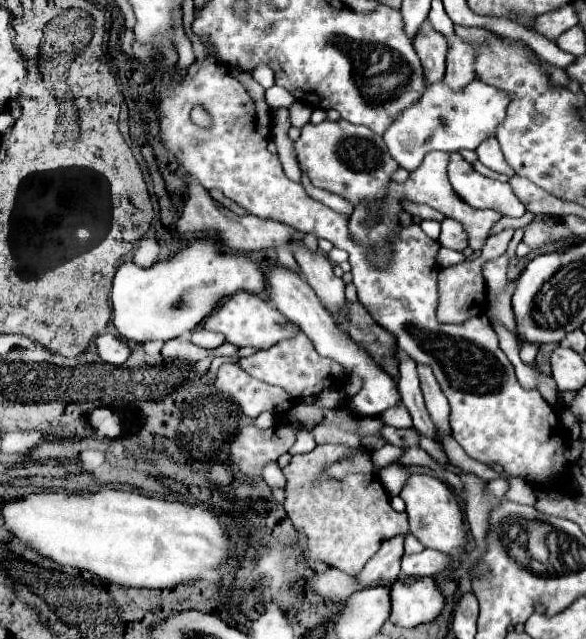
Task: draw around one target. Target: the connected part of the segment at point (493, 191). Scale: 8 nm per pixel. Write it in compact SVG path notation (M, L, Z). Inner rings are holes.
M451 154L449 180L457 196L473 208L495 208L505 216L523 216L525 204L515 196L509 182L481 176L461 154Z

